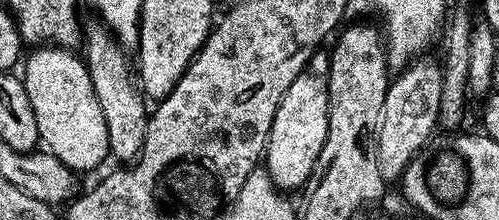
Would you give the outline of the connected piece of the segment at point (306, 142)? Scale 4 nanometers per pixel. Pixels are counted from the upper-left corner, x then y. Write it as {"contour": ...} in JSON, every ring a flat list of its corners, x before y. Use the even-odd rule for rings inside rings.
{"contour":[[319,50,303,66,299,78,287,86,275,118,271,122,269,140,265,143,263,167,279,190,285,188,304,189,305,183,313,173,319,150,327,138,329,125,329,52]]}

